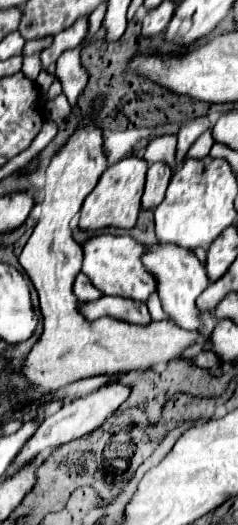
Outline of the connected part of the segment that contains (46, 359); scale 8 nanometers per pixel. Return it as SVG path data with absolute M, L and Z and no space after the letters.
M95 110L81 120L79 130L67 140L67 144L47 166L41 202L43 212L19 258L21 266L35 284L43 316L43 332L33 344L21 368L29 390L39 388L41 392L51 392L95 374L111 376L119 372L143 372L157 364L167 364L179 358L201 338L199 330L183 330L171 318L159 322L153 320L145 326L113 320L109 316L89 322L77 308L77 298L71 288L73 278L81 270L83 254L81 246L73 240L71 220L81 212L83 200L91 194L107 168L107 158L101 148L101 130L93 126L93 116Z

